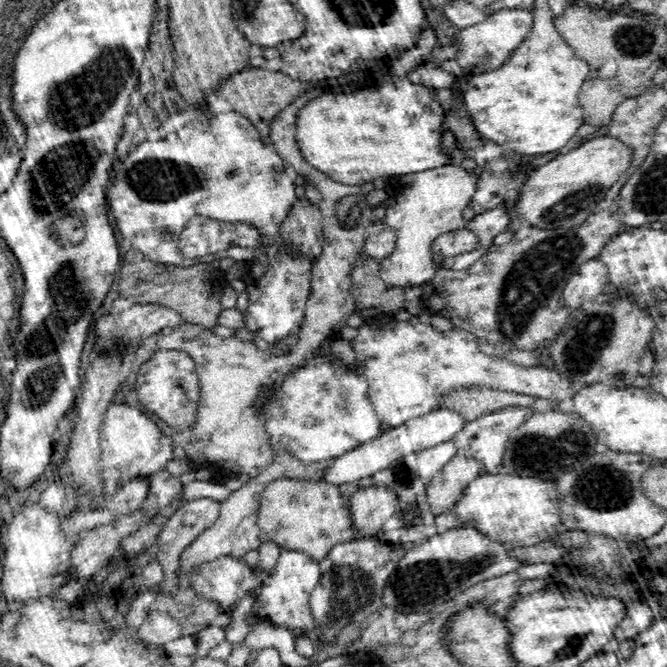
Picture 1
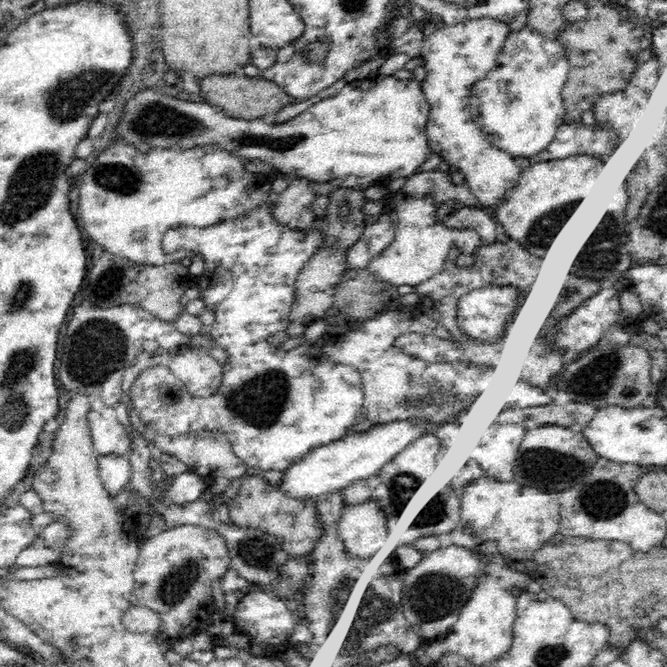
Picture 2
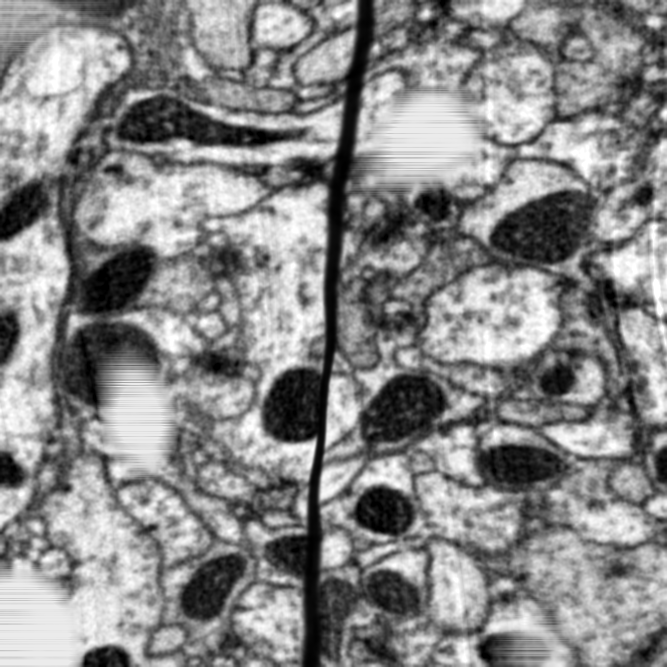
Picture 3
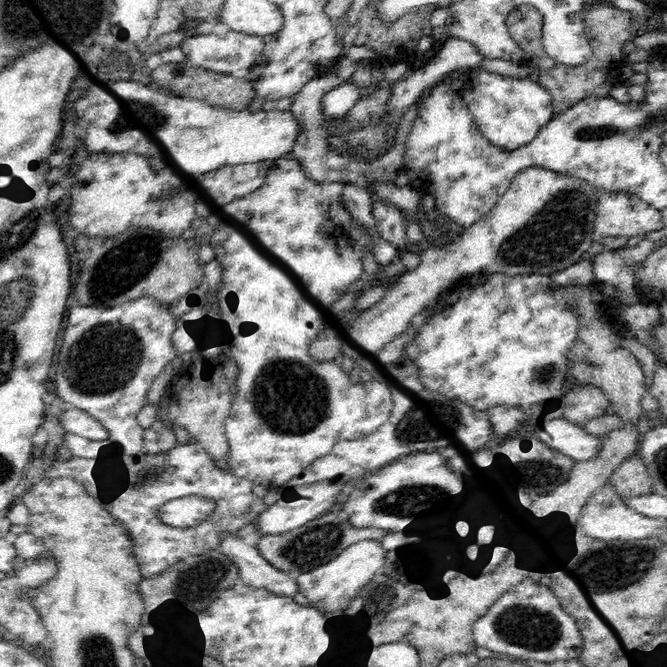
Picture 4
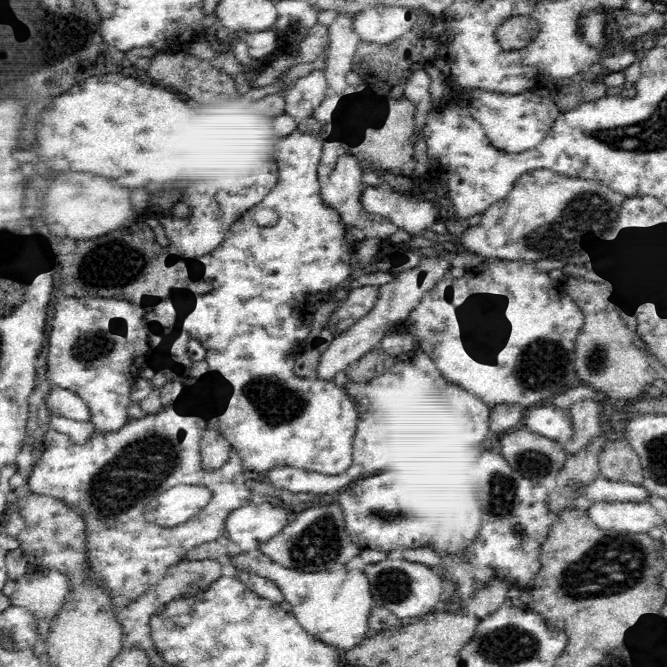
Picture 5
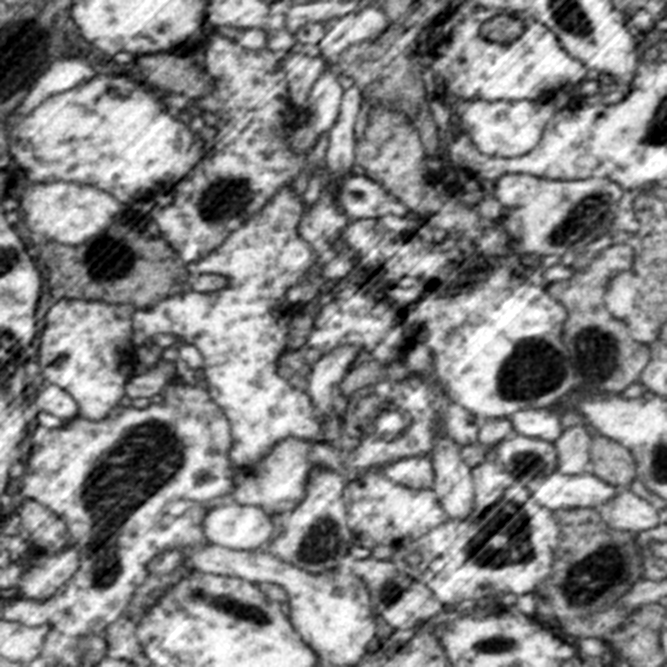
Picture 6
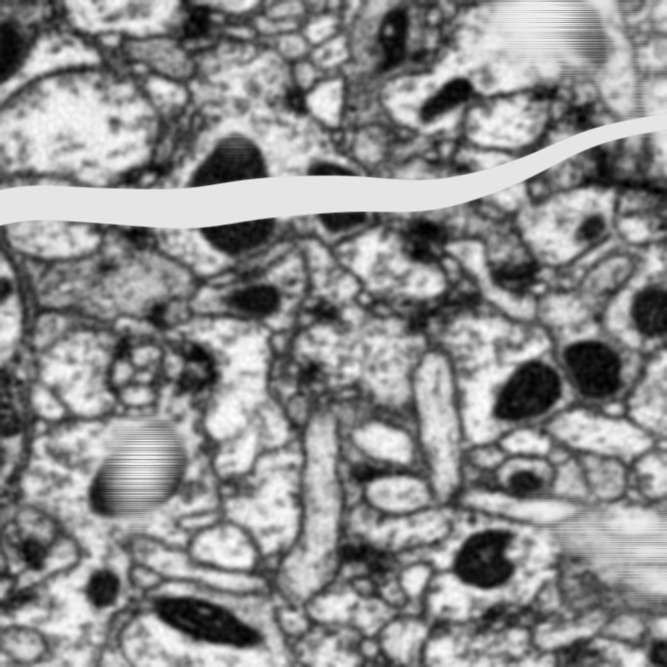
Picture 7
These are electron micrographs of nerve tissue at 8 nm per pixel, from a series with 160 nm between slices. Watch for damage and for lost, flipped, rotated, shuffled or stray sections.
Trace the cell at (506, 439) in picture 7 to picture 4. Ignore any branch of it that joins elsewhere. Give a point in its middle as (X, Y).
(560, 434)

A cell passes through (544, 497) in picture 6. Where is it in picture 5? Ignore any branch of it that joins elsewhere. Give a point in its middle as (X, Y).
(601, 490)

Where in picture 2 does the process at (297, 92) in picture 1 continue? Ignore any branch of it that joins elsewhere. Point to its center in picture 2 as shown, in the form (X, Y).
(247, 99)

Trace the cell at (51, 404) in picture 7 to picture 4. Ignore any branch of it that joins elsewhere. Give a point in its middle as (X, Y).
(78, 423)

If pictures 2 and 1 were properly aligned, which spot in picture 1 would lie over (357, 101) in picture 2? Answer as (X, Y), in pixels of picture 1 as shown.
(355, 98)

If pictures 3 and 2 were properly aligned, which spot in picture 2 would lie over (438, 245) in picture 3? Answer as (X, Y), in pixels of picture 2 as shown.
(457, 249)

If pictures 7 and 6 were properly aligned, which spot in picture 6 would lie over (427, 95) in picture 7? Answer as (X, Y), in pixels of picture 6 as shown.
(428, 105)

